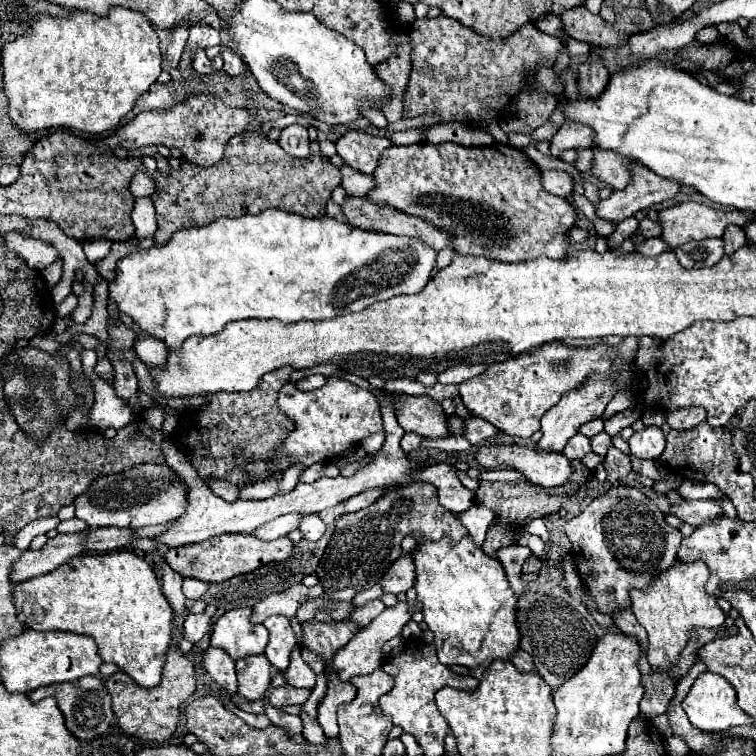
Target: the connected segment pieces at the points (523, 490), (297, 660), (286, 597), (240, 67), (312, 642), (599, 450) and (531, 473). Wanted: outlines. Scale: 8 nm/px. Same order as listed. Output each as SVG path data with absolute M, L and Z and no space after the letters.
M480 482L480 488L476 490L474 496L476 496L478 504L492 508L496 512L496 518L490 526L492 530L488 530L486 542L482 546L482 550L488 556L494 556L498 548L508 546L512 536L508 536L506 532L518 530L526 518L542 518L546 514L558 512L562 508L562 504L566 502L566 496L550 496L544 492L544 488L528 484L528 482Z
M296 646L292 650L292 656L290 656L290 666L288 670L284 672L286 676L286 682L296 686L296 688L314 688L314 672L312 668L302 660L300 656L300 646Z
M296 584L292 586L290 590L286 592L280 592L280 594L270 594L268 598L260 600L254 608L252 608L252 616L250 616L250 622L254 624L262 624L268 616L272 614L278 614L278 616L286 616L286 618L294 618L296 610L314 600L314 598L320 598L322 596L322 586L314 586L314 588L306 588L304 584Z
M222 46L222 58L224 58L224 72L230 76L240 76L246 72L246 66L242 62L242 58L228 46Z
M346 620L346 622L306 622L302 624L304 630L304 640L302 646L308 646L310 650L322 654L326 658L326 664L330 664L334 652L344 646L356 632L356 624Z
M600 432L600 434L592 436L590 440L592 440L592 452L596 452L596 454L600 454L600 456L606 456L608 448L612 446L612 442L610 442L610 436L608 436L606 432Z
M484 444L476 452L476 460L484 468L496 468L498 464L508 464L522 472L526 478L530 478L534 484L540 484L544 488L548 486L562 486L570 482L572 476L572 464L564 454L556 452L538 452L528 450L524 446L496 446L496 444Z

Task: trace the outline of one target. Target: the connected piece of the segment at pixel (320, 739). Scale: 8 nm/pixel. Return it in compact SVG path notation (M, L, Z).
M306 716L302 718L302 722L304 722L304 736L306 736L306 740L310 744L314 744L314 746L326 746L328 738L324 736L320 724L316 720L306 720Z

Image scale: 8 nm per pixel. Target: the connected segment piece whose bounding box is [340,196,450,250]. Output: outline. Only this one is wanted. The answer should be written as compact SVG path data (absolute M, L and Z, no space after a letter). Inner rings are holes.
M346 196L340 204L348 222L362 230L382 230L390 234L406 234L424 240L428 246L442 250L450 246L450 236L422 218L412 218L392 206L376 204L368 196Z

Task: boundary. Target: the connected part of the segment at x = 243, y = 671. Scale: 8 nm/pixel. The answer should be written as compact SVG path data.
M248 656L236 662L238 674L238 696L246 702L264 698L272 680L272 666L266 656Z

